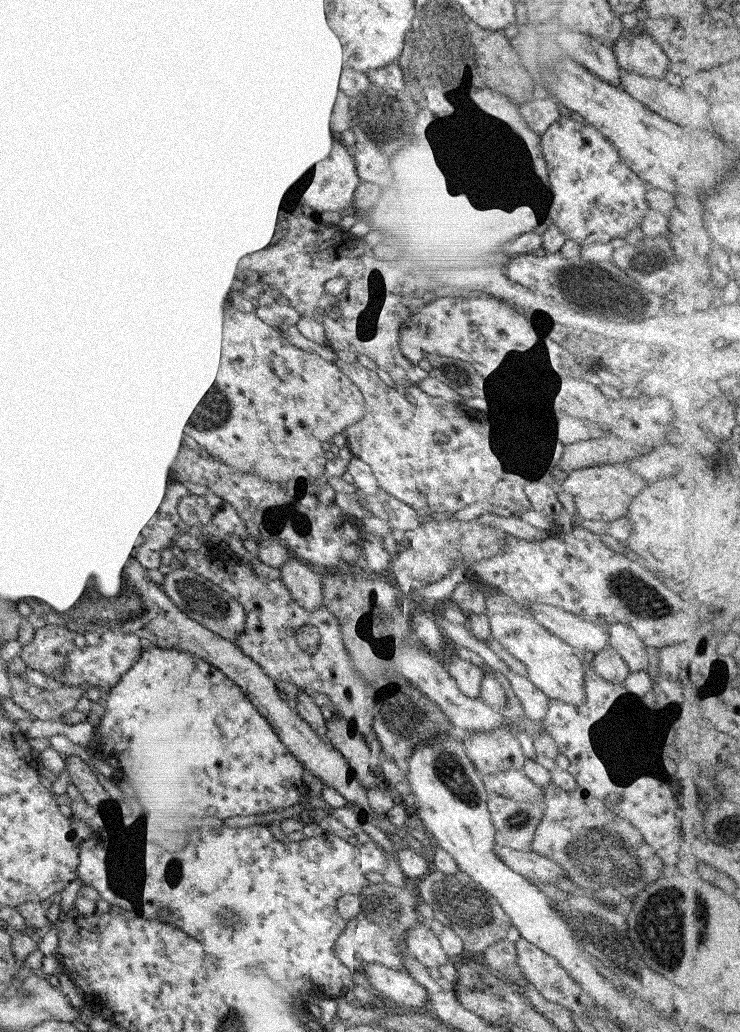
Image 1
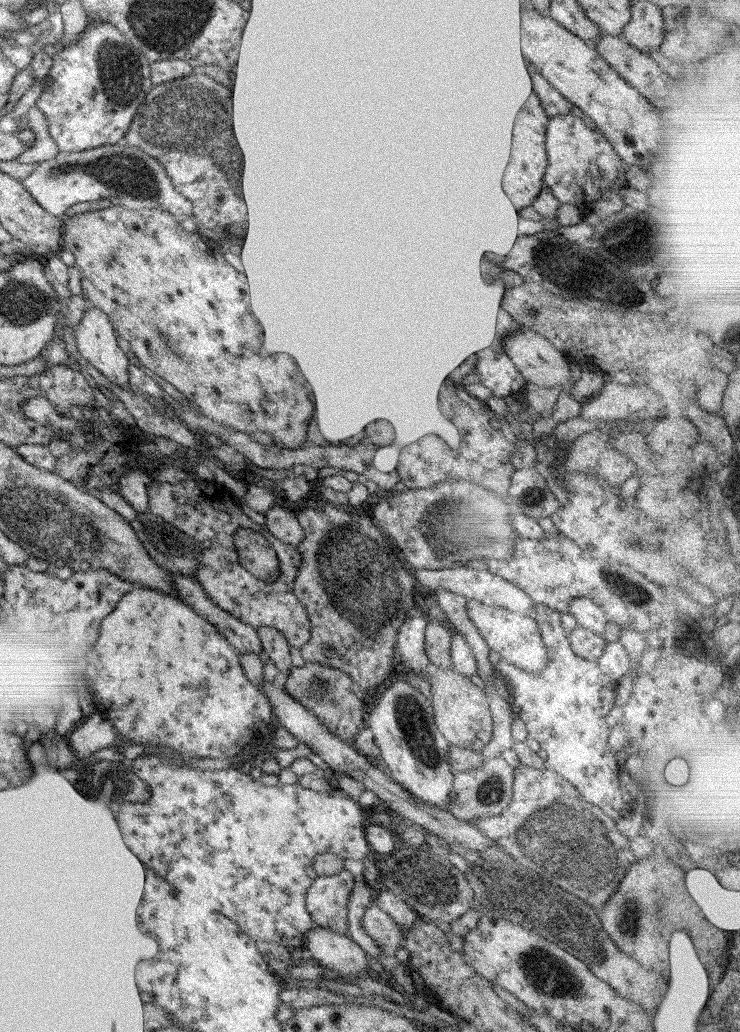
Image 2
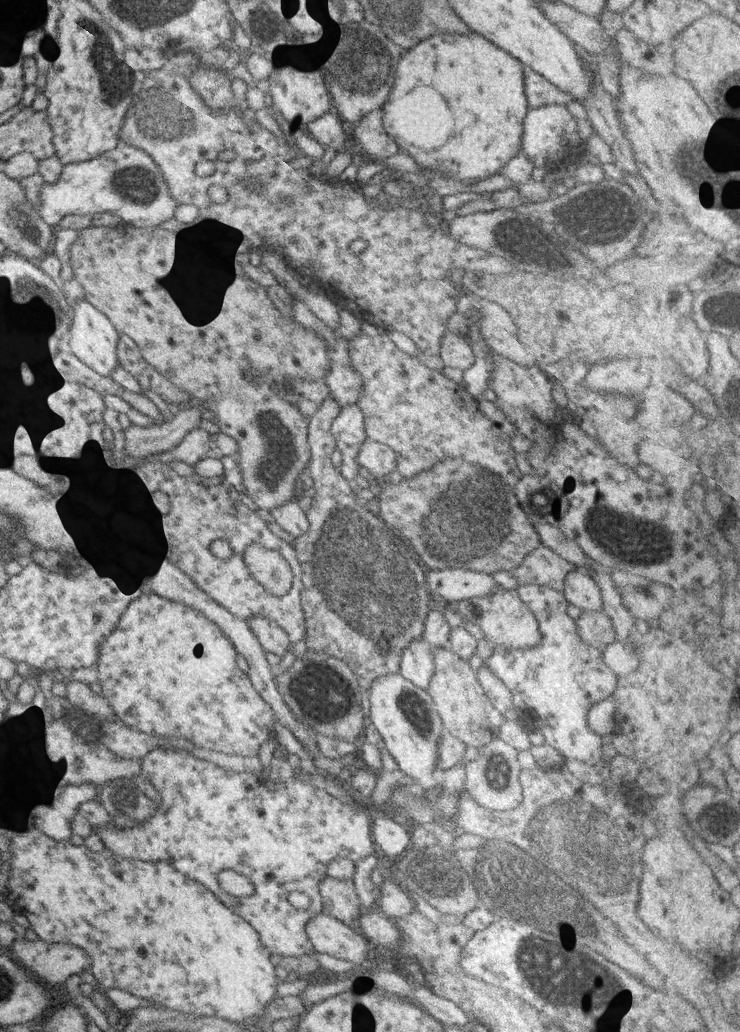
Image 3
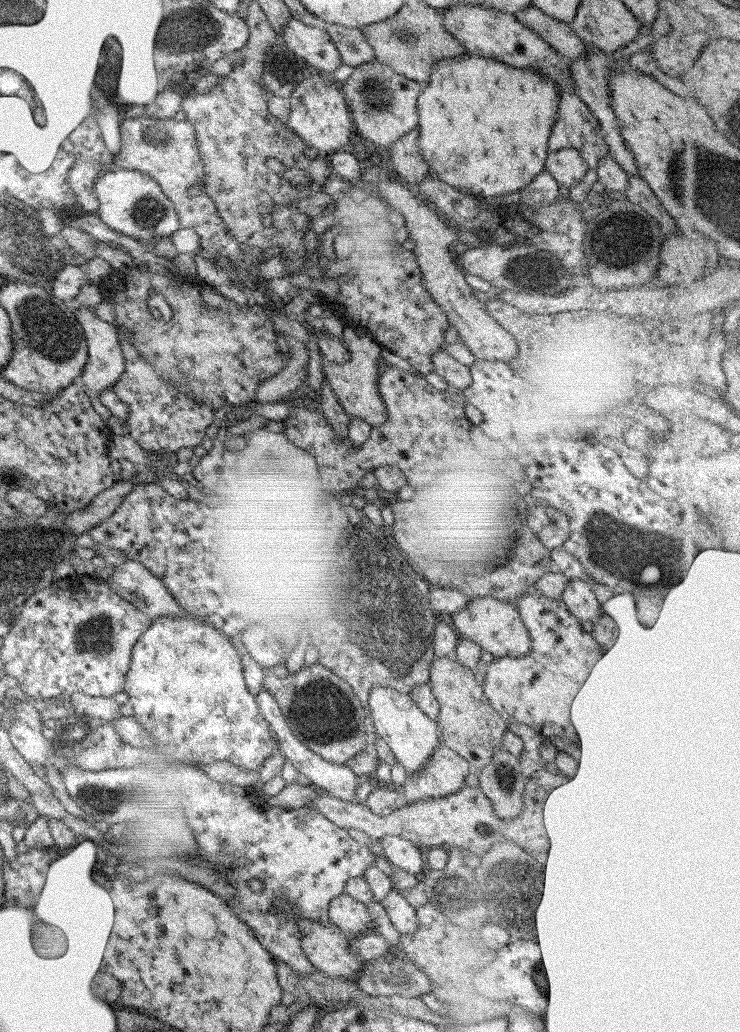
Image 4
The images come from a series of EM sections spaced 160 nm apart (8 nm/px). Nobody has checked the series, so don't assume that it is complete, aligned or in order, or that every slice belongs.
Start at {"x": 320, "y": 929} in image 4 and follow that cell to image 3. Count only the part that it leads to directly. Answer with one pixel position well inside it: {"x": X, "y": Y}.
{"x": 327, "y": 935}

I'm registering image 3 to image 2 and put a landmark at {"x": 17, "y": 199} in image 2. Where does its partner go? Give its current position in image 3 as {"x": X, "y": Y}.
{"x": 16, "y": 211}

